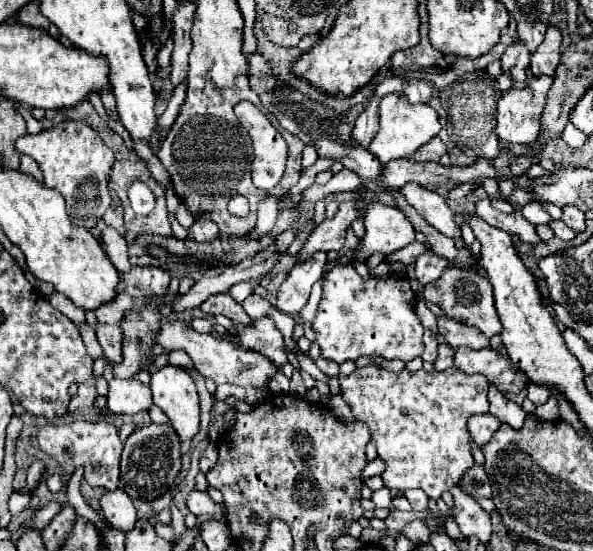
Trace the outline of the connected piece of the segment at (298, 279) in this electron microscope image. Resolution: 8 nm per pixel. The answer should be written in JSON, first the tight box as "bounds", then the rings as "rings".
{"bounds":[277,252,327,316],"rings":[[[315,252],[313,256],[301,258],[279,288],[277,310],[291,316],[299,314],[301,308],[307,304],[311,286],[317,280],[321,280],[325,266],[327,266],[327,252]]]}

